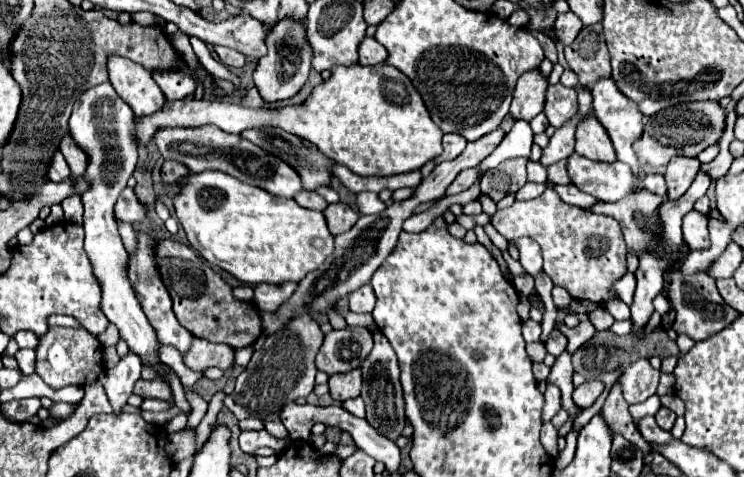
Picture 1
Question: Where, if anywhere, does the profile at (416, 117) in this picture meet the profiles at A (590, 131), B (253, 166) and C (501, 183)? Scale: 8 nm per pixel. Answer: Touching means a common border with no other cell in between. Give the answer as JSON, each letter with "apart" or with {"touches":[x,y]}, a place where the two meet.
{"A":"apart","B":{"touches":[198,128]},"C":"apart"}

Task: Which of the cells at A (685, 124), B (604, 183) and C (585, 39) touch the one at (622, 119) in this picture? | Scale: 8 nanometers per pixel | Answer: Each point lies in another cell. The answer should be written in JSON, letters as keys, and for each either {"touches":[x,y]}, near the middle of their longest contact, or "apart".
{"A":{"touches":[639,140]},"B":{"touches":[629,167]},"C":{"touches":[599,80]}}

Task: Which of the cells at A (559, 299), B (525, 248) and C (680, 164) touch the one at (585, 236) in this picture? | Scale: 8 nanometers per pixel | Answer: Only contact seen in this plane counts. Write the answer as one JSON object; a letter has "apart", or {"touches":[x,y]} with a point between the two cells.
{"A":{"touches":[565,289]},"B":{"touches":[537,245]},"C":"apart"}

